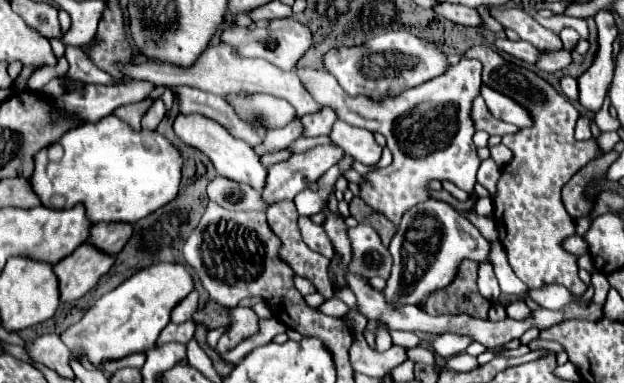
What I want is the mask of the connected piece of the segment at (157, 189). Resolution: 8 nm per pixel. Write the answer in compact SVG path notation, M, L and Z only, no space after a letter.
M108 115L98 123L84 123L66 131L58 145L62 147L58 161L48 157L48 149L34 155L34 171L28 179L44 207L70 209L82 203L92 225L136 223L178 193L182 159L170 141L154 131L134 133L124 121Z

